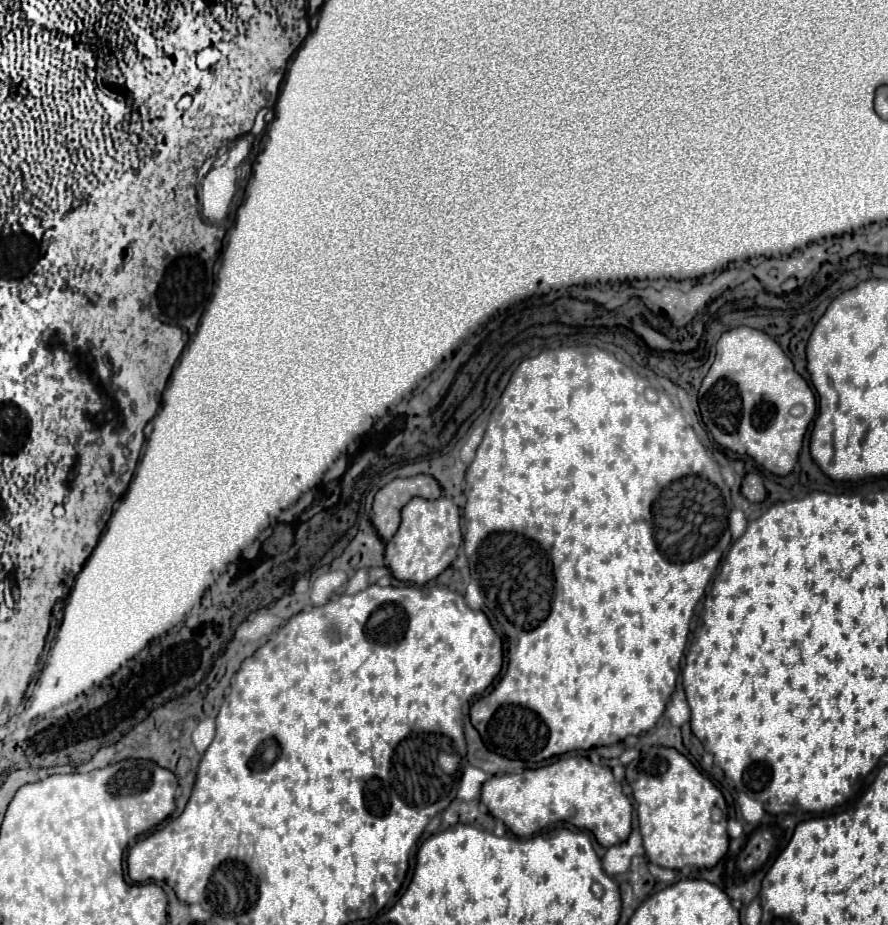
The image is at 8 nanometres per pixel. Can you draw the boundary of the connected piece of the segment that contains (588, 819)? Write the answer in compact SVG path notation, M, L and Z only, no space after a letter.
M581 755L559 757L545 767L525 769L519 775L493 775L483 783L481 801L517 837L531 837L557 821L569 821L579 829L591 831L603 847L619 845L631 833L633 807L623 795L619 781L615 781L609 767L595 765Z

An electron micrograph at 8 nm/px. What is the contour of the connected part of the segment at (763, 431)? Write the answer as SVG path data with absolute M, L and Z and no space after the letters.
M741 325L717 341L715 361L699 387L699 411L719 445L753 457L775 475L787 475L797 463L807 425L815 415L815 395L769 335Z

